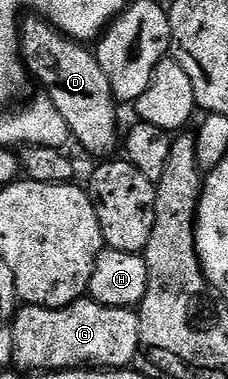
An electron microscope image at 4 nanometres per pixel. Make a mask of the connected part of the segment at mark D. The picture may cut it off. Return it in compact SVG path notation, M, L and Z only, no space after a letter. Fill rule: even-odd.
M28 16L21 21L20 52L29 75L48 89L46 97L62 112L62 120L66 120L74 142L96 160L111 159L122 142L122 130L116 127L118 103L95 53L85 43L74 41L39 16Z

